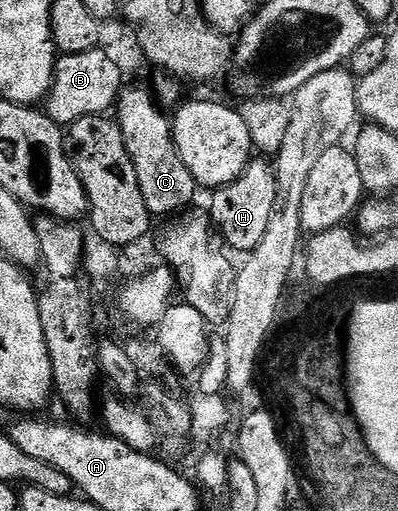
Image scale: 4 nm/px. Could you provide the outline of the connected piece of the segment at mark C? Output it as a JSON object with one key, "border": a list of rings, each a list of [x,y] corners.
{"border":[[[124,85],[119,92],[117,103],[117,121],[121,132],[125,136],[125,148],[133,160],[133,168],[137,168],[137,180],[141,184],[141,196],[145,196],[145,204],[153,216],[167,214],[163,216],[175,216],[180,212],[186,211],[192,205],[191,202],[197,193],[197,187],[189,168],[181,160],[181,156],[175,147],[175,136],[173,133],[173,122],[167,118],[151,103],[151,98],[139,86]]]}

